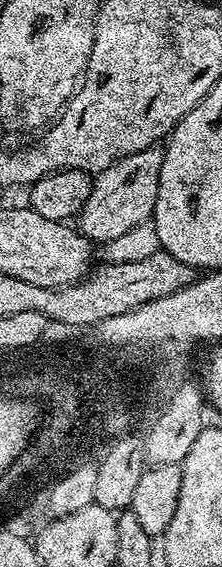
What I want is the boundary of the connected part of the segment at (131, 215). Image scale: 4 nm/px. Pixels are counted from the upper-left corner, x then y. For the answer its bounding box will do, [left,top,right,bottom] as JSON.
[77,147,163,243]

